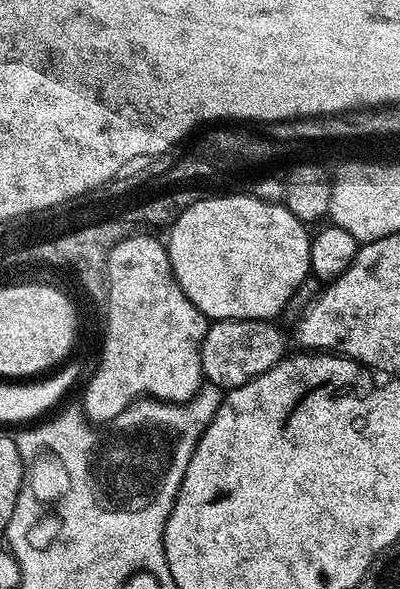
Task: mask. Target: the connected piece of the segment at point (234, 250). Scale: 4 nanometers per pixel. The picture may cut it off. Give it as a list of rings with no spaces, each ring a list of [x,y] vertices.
[[[250,192],[245,194],[219,193],[217,196],[192,204],[168,227],[170,239],[164,245],[172,272],[182,291],[196,304],[196,308],[207,319],[257,318],[274,320],[281,315],[288,304],[292,292],[310,274],[311,231],[307,223],[292,216],[284,204],[266,203],[255,198]]]

